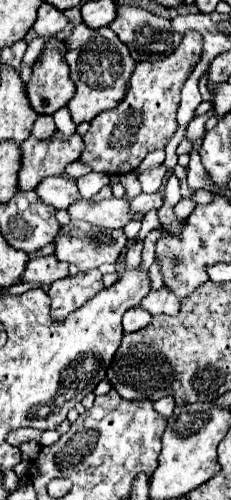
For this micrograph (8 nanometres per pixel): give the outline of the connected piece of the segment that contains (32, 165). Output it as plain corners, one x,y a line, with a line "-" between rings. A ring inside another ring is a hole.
56,132
50,140
44,142
34,136
28,136
24,144
20,144
20,150
22,166
18,172
18,186
22,192
28,192
36,190
36,186
44,178
64,174
66,166
80,158
84,142
78,134
62,138
62,134

